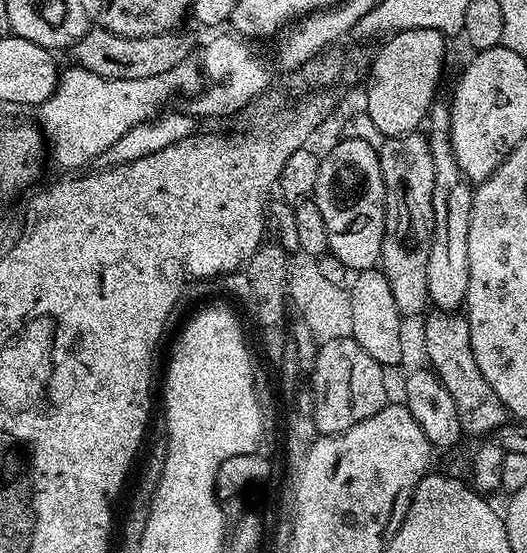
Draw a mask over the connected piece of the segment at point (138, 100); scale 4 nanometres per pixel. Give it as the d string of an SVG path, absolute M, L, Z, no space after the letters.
M192 59L183 61L165 74L147 79L105 80L75 65L64 67L54 93L37 110L51 164L53 161L56 166L68 169L64 171L81 170L78 168L90 161L95 162L102 151L112 147L131 127L154 119L161 110L159 108L174 93L199 92L204 77L199 64L194 62Z

